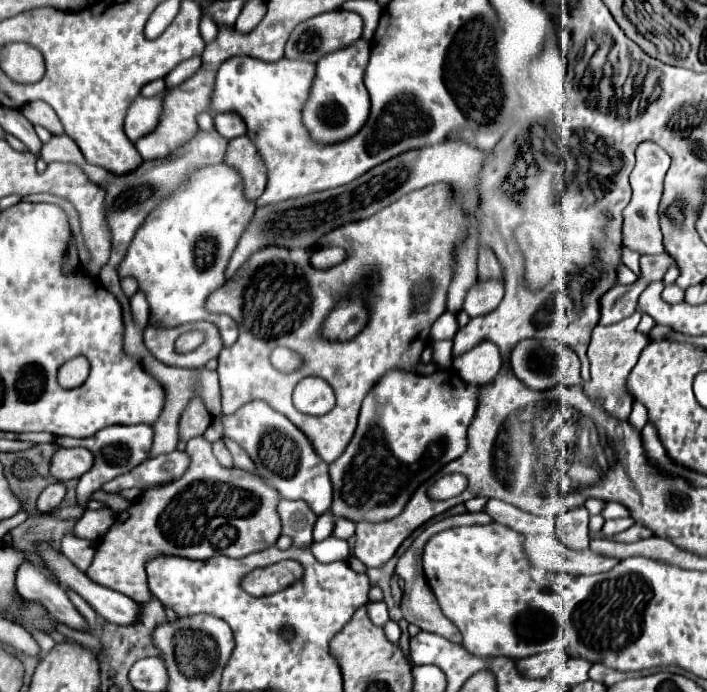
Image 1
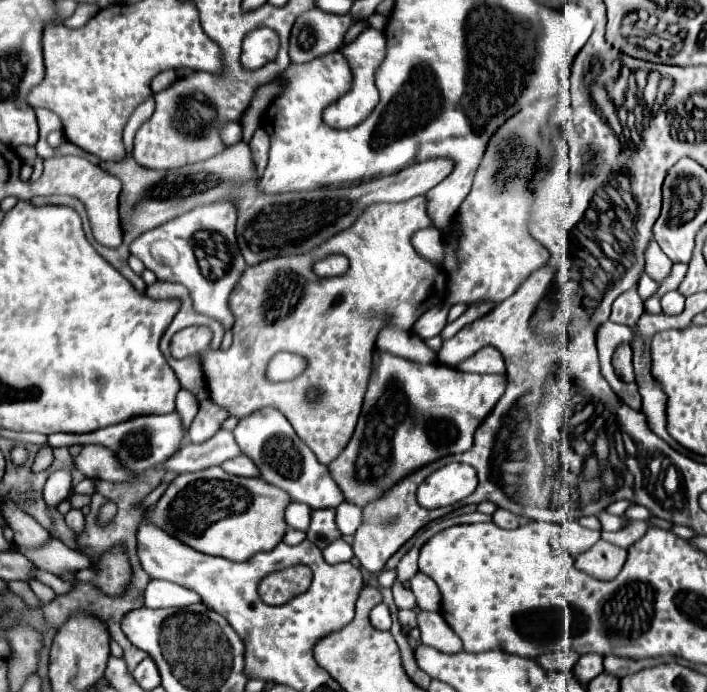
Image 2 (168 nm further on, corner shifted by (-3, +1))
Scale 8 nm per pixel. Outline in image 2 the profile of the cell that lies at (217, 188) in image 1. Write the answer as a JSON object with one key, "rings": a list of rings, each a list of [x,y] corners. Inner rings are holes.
{"rings":[[[231,202],[207,204],[145,232],[131,244],[131,254],[141,258],[145,268],[155,272],[157,280],[185,284],[199,314],[211,316],[225,328],[231,328],[233,314],[229,310],[229,294],[247,268],[245,258],[239,258],[235,222],[237,210]]]}

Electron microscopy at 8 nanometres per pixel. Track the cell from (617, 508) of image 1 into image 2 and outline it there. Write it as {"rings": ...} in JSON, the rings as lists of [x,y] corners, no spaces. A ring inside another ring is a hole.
{"rings":[[[633,504],[633,506],[625,512],[625,516],[627,516],[627,518],[635,518],[635,520],[649,520],[649,518],[653,518],[653,514],[651,514],[647,508],[637,506],[637,504]]]}

